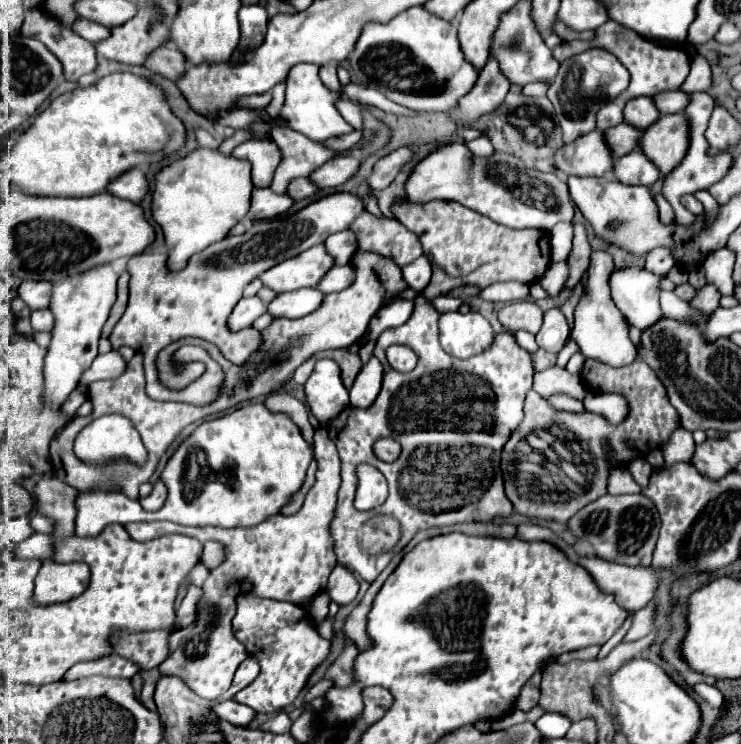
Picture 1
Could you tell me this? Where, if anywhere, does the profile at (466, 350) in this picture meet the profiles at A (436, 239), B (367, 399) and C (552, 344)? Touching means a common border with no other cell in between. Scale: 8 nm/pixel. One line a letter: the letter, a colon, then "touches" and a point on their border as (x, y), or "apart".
A: apart
B: apart
C: apart

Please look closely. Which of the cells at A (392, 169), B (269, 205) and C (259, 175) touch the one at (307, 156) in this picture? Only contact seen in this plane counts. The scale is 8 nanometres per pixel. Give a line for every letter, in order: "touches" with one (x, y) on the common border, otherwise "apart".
A: apart
B: touches (277, 192)
C: touches (280, 160)

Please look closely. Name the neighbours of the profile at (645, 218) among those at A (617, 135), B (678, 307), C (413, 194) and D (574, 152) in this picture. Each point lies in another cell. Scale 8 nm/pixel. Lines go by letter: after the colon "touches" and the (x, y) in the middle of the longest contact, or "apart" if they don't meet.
A: apart
B: apart
C: touches (569, 193)
D: touches (588, 176)

